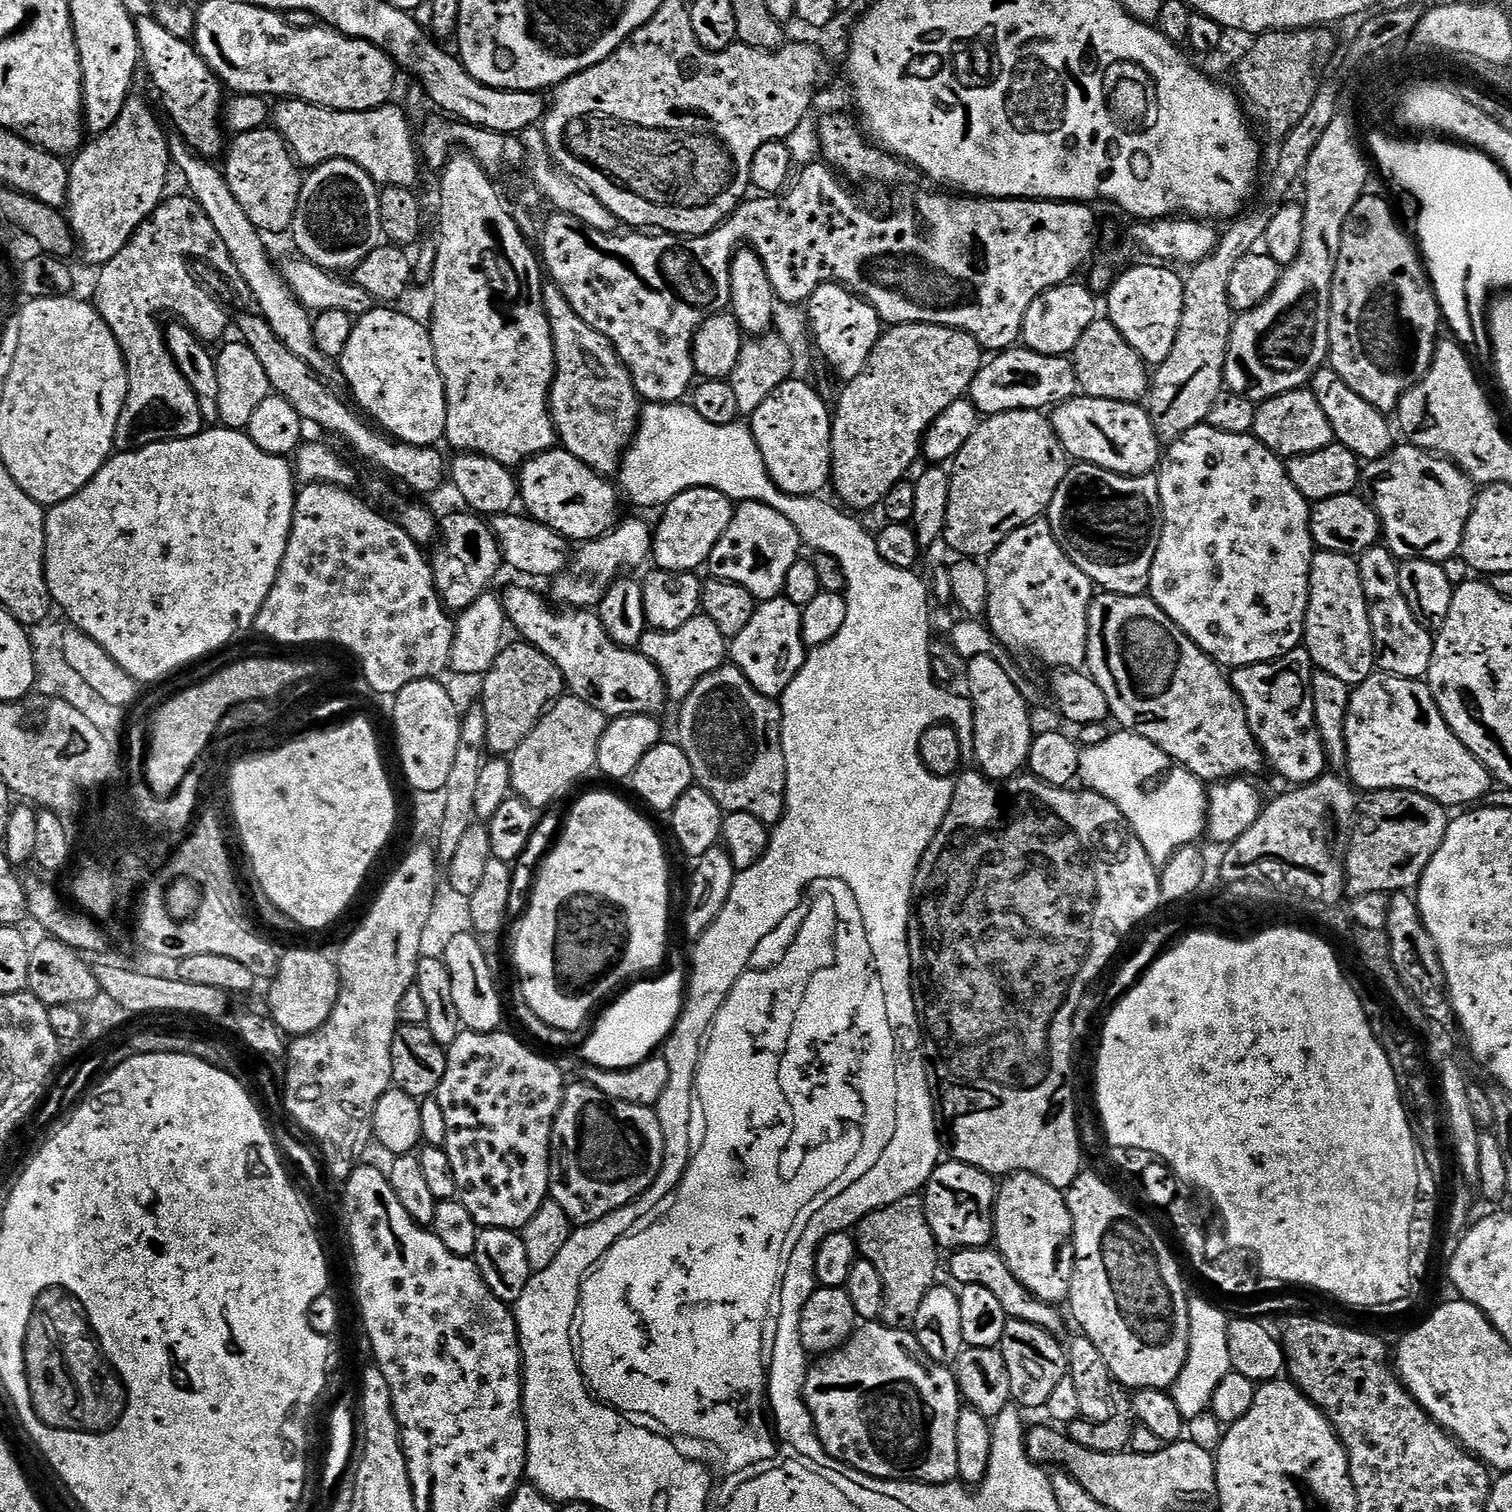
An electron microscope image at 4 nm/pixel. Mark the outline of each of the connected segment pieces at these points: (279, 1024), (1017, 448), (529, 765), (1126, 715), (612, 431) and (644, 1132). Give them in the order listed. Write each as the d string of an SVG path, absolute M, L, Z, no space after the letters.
M296 948L279 957L276 975L268 988L267 1015L281 1032L289 1037L308 1036L314 1030L323 1028L334 1010L340 993L340 973L320 952L308 948Z
M1014 410L1013 412L1003 412L997 416L981 419L979 426L974 430L974 434L970 434L970 438L966 438L966 446L962 446L962 450L958 450L956 459L951 461L950 464L950 506L946 510L946 526L944 527L942 537L943 543L948 543L957 552L955 555L960 558L987 558L991 556L993 550L1007 536L1014 534L1014 530L1026 526L1032 520L1041 519L1047 513L1050 502L1054 498L1054 492L1058 490L1058 486L1062 486L1062 480L1066 478L1069 467L1069 454L1062 446L1058 434L1052 428L1051 419L1043 411Z
M565 694L540 717L540 721L526 734L526 738L513 750L510 757L511 791L524 800L533 810L540 810L547 804L555 802L559 796L564 796L588 771L596 768L598 742L604 733L606 717L594 706L582 702L576 696Z
M1104 592L1093 599L1092 605L1088 608L1088 662L1086 671L1094 682L1106 694L1106 702L1111 719L1117 720L1121 729L1129 732L1136 732L1142 738L1154 742L1158 750L1162 750L1169 758L1181 764L1190 774L1205 782L1219 782L1221 780L1234 780L1237 778L1255 777L1255 772L1260 767L1265 767L1266 761L1260 744L1254 738L1250 730L1250 722L1246 718L1244 704L1240 701L1238 693L1232 689L1231 679L1226 675L1225 669L1217 664L1211 656L1205 652L1187 636L1168 615L1156 604L1151 595L1142 596L1115 596L1112 592Z
M551 282L544 285L544 312L548 315L554 354L556 355L556 372L552 375L552 388L548 392L548 407L552 410L552 421L556 427L556 434L563 451L574 454L578 462L590 466L590 470L599 472L601 476L611 477L619 473L620 461L624 453L632 445L636 436L636 428L640 425L642 401L636 392L634 382L628 373L628 367L618 358L612 349L612 343L605 336L598 334L566 302L562 290Z
M569 1083L564 1101L552 1123L552 1157L548 1191L554 1203L565 1211L576 1226L593 1224L611 1212L625 1208L651 1188L664 1168L664 1135L655 1108L618 1102L594 1086Z

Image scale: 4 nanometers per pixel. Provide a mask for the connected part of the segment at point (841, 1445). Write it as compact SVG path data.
M864 1322L852 1333L852 1337L832 1352L819 1357L809 1367L808 1377L804 1380L804 1401L812 1415L818 1438L826 1450L836 1460L857 1468L862 1474L876 1480L911 1480L918 1484L950 1484L959 1477L958 1470L958 1418L962 1411L960 1388L956 1385L956 1373L949 1365L936 1364L932 1361L918 1342L912 1330L891 1328L883 1322Z

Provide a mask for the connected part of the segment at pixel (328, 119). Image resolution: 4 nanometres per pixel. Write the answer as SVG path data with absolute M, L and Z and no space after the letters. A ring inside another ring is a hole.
M291 98L281 99L277 104L280 105L277 108L275 105L270 116L271 123L301 165L349 160L362 166L362 170L366 170L377 185L396 185L407 189L411 189L412 183L419 178L420 156L416 153L412 124L402 109L395 108L395 103L389 102L365 112L339 112Z

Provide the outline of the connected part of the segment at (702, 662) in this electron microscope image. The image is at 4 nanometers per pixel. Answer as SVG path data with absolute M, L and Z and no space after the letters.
M698 614L686 622L686 626L678 626L678 630L669 632L645 631L638 645L638 651L660 671L664 680L664 691L669 701L682 702L714 670L718 670L726 660L726 638L710 622L710 618Z

